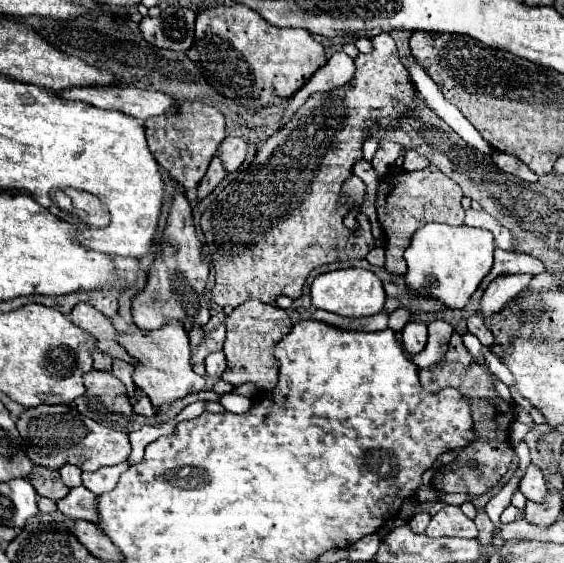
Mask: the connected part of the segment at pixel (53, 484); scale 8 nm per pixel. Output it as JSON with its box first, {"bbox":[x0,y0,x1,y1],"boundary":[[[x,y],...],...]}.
{"bbox":[29,467,71,501],"boundary":[[[37,467],[33,469],[33,473],[29,475],[31,485],[35,487],[35,491],[43,497],[49,497],[53,501],[63,499],[71,489],[65,487],[65,483],[59,477],[57,469],[45,469],[45,467]]]}

